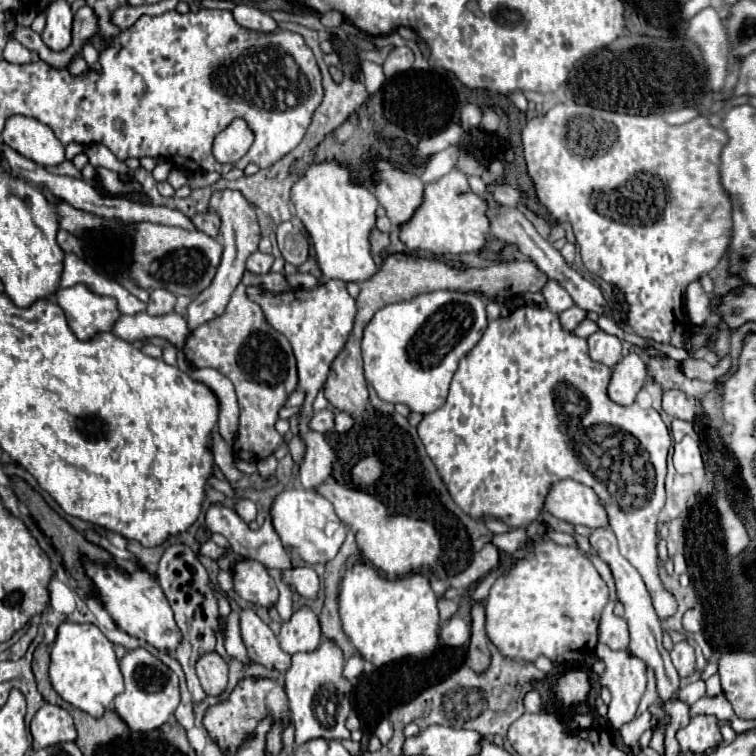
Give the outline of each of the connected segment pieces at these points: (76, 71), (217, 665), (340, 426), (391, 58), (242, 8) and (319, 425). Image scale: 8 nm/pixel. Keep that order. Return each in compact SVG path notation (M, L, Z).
M76 55L76 57L68 63L68 71L70 71L72 75L82 75L82 73L88 71L88 63L84 61L82 55Z
M216 651L204 653L196 661L196 675L208 695L220 695L228 681L228 663Z
M344 411L336 413L336 431L338 431L338 433L346 433L346 431L350 431L352 425L354 425L352 415L348 415L348 413L344 413Z
M394 47L390 51L390 55L386 57L384 61L384 75L386 77L392 77L396 73L402 73L402 71L408 71L414 63L414 53L410 47Z
M236 5L232 11L238 25L252 29L252 31L276 31L278 23L264 11L252 7L252 5Z
M328 409L314 413L314 417L312 417L312 421L310 421L310 427L312 427L314 431L322 431L322 433L332 431L332 429L334 429L334 413L328 411Z

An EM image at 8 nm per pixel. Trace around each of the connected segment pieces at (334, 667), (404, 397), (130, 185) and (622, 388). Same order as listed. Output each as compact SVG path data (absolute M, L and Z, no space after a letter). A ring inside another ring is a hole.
M324 639L318 649L310 653L292 655L292 665L286 671L286 693L290 699L292 721L296 729L296 745L302 745L310 739L350 739L350 731L346 729L346 719L352 711L350 705L350 681L344 677L344 653L336 641Z
M434 291L416 295L410 301L390 303L376 311L364 329L362 357L366 381L382 401L404 403L422 415L432 413L444 405L460 359L474 349L486 325L484 299L470 291Z
M96 167L96 177L100 181L100 185L104 187L106 193L110 195L124 195L124 193L130 193L130 191L142 191L142 185L138 181L122 181L118 173L114 171L108 171L104 167Z
M628 353L612 369L608 397L618 405L632 405L646 379L648 373L644 361L636 353Z

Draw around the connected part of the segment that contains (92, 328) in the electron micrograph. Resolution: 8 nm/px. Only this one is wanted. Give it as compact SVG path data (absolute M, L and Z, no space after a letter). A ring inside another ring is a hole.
M84 283L68 289L58 287L54 299L64 309L68 327L80 341L92 339L102 331L112 331L112 325L120 317L120 311L112 297L98 295Z

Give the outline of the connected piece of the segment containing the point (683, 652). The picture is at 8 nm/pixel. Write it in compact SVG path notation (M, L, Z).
M688 641L676 643L670 657L672 657L672 663L674 663L678 675L682 675L682 677L688 677L696 667L694 665L694 647Z

